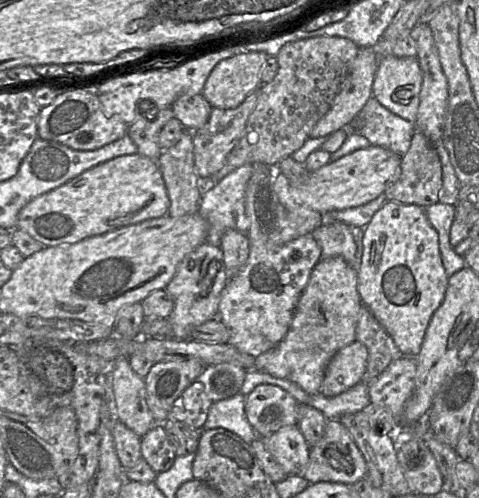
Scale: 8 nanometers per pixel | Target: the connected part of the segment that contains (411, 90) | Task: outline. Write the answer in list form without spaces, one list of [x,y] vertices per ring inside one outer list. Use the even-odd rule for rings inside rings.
[[[417,56],[384,57],[373,84],[373,95],[394,114],[415,122],[420,103],[423,73]]]

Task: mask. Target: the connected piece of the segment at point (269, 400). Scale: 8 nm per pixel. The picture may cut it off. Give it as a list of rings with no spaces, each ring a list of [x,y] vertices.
[[[258,385],[247,396],[245,413],[258,437],[267,437],[280,428],[297,425],[299,403],[274,385]]]

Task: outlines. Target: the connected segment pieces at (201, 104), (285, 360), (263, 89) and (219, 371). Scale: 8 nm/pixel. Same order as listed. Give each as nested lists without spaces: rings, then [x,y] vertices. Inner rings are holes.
[[[202,93],[180,95],[171,105],[174,117],[188,130],[197,130],[209,119],[212,106]]]
[[[340,256],[322,258],[311,271],[287,334],[273,349],[255,357],[254,369],[293,382],[308,394],[320,393],[332,357],[356,341],[361,305],[358,272]]]
[[[317,36],[285,44],[276,55],[278,60],[276,76],[268,83],[261,83],[257,89],[258,101],[248,117],[242,137],[229,153],[221,169],[211,177],[220,181],[231,171],[245,164],[262,162],[278,165],[283,158],[300,149],[310,137],[317,122],[331,109],[359,48],[351,39],[339,36]]]
[[[229,362],[205,366],[196,380],[174,402],[169,413],[169,421],[183,422],[195,429],[202,430],[212,405],[240,393],[246,373],[247,370],[244,368]]]

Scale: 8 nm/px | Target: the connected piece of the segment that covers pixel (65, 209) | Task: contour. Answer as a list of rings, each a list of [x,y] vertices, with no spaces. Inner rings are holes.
[[[139,153],[123,155],[101,163],[65,184],[26,204],[18,214],[17,227],[44,246],[72,244],[120,227],[159,218],[167,214],[170,199],[158,163]]]

